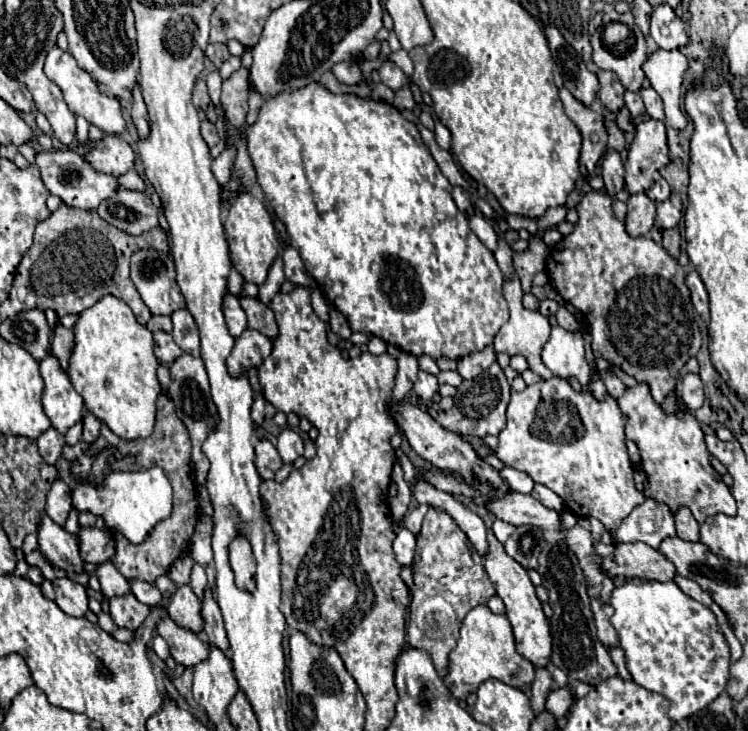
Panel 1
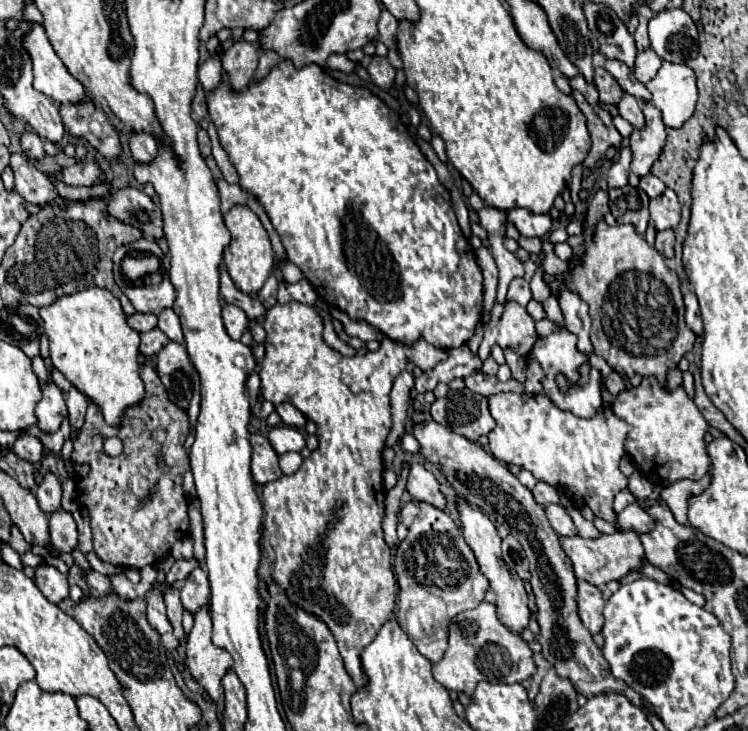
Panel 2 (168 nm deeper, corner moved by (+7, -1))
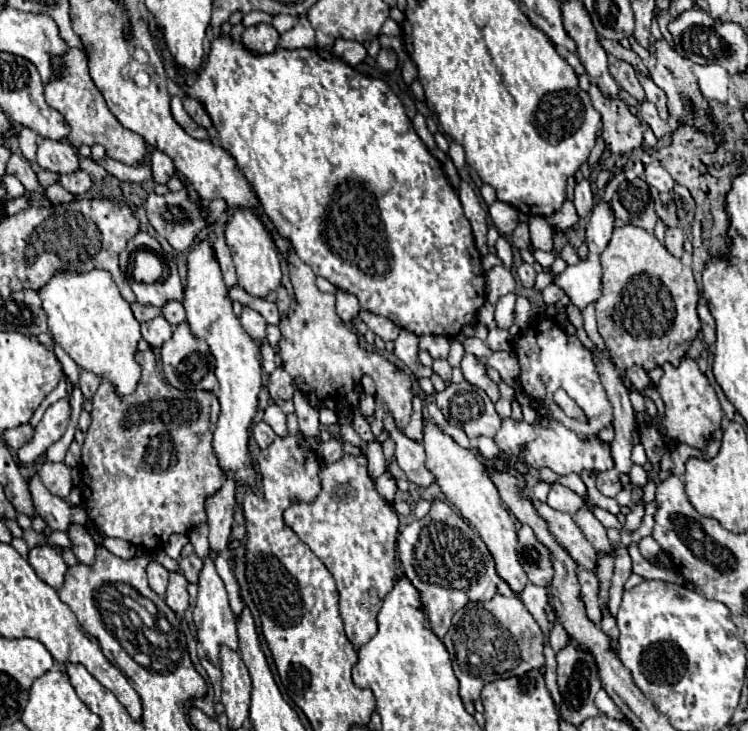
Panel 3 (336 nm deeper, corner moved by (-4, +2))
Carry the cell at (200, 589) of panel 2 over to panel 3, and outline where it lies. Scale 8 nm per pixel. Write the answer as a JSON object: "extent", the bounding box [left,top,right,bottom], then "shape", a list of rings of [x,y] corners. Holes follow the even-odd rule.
{"extent":[178,553,202,583],"shape":[[[192,553],[192,555],[188,555],[188,557],[180,557],[178,559],[178,563],[180,563],[180,573],[190,581],[190,583],[196,583],[198,581],[198,573],[200,573],[200,569],[202,569],[202,559],[196,555],[196,553]]]}

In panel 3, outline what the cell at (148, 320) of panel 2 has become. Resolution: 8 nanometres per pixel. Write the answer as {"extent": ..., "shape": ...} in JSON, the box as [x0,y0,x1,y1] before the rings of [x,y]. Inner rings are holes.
{"extent":[132,303,162,323],"shape":[[[132,303],[132,311],[134,311],[134,317],[140,321],[140,323],[146,323],[150,319],[156,319],[162,315],[162,311],[158,307],[150,307],[150,305],[142,305],[142,303]]]}

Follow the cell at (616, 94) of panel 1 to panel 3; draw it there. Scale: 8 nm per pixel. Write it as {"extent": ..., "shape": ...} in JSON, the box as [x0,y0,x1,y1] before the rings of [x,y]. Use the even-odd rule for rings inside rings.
{"extent":[608,57,644,101],"shape":[[[608,57],[608,63],[610,63],[610,73],[614,77],[614,81],[620,85],[620,89],[624,89],[628,95],[632,95],[634,99],[642,101],[644,99],[644,89],[640,87],[638,83],[638,77],[636,77],[636,71],[632,65],[624,63],[624,61],[618,61],[616,57]]]}

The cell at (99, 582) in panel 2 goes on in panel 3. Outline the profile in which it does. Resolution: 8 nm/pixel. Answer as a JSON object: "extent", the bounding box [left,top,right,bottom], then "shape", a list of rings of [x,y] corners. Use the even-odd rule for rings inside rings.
{"extent":[68,525,96,565],"shape":[[[72,525],[68,535],[70,535],[70,541],[72,541],[72,551],[78,557],[78,561],[84,563],[84,565],[92,565],[94,555],[96,555],[96,543],[86,533],[86,529],[78,527],[78,525]]]}

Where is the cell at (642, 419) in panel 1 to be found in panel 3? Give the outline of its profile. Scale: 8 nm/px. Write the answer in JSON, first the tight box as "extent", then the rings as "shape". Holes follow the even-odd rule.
{"extent":[634,357,722,451],"shape":[[[684,357],[678,367],[672,367],[670,363],[664,363],[662,369],[664,369],[664,375],[658,383],[658,393],[664,401],[664,417],[662,419],[660,417],[650,417],[646,411],[634,413],[636,431],[642,433],[648,425],[654,425],[658,429],[658,421],[662,421],[662,425],[666,429],[666,437],[670,441],[686,443],[686,445],[690,445],[698,451],[706,451],[712,433],[716,429],[720,429],[720,421],[722,421],[722,407],[718,403],[718,397],[716,397],[714,389],[710,387],[708,379],[700,373],[698,365],[690,357]]]}

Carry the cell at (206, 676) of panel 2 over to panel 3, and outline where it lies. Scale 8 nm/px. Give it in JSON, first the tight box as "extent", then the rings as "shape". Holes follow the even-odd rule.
{"extent":[194,551,238,667],"shape":[[[210,551],[210,557],[204,559],[204,567],[200,571],[200,579],[198,579],[198,599],[194,605],[194,627],[198,633],[198,641],[202,643],[208,661],[218,667],[220,665],[220,647],[226,645],[232,651],[238,651],[238,635],[236,635],[236,625],[234,625],[234,613],[230,609],[228,603],[228,595],[226,595],[226,587],[222,583],[222,579],[216,573],[214,567],[214,551]]]}

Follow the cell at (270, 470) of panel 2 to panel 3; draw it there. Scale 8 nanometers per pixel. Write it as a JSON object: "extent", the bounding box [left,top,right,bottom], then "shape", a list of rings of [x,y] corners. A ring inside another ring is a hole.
{"extent":[252,421,276,449],"shape":[[[264,421],[256,423],[254,429],[252,429],[252,437],[256,439],[256,443],[260,445],[260,449],[266,449],[268,445],[272,445],[272,441],[276,439],[276,433],[272,431],[272,427]]]}

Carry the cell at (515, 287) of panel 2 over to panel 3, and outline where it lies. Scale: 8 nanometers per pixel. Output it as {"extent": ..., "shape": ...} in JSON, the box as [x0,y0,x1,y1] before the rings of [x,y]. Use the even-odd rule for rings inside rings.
{"extent":[518,263,536,289],"shape":[[[522,263],[522,265],[518,267],[518,277],[520,277],[522,285],[528,287],[528,289],[532,289],[534,283],[536,283],[536,271],[534,271],[534,267],[528,265],[528,263]]]}

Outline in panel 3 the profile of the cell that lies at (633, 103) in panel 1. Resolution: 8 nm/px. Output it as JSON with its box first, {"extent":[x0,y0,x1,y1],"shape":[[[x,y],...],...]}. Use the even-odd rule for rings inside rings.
{"extent":[640,101,670,143],"shape":[[[640,101],[640,117],[654,131],[654,135],[658,137],[658,141],[670,143],[670,135],[668,135],[666,127],[664,127],[664,121],[660,119],[656,107],[650,101]]]}

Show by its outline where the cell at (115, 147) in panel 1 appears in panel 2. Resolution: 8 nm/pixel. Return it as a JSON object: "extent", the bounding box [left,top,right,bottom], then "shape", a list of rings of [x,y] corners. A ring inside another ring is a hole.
{"extent":[61,162,99,186],"shape":[[[75,162],[61,170],[61,180],[69,186],[93,186],[99,178],[99,166],[95,162]]]}

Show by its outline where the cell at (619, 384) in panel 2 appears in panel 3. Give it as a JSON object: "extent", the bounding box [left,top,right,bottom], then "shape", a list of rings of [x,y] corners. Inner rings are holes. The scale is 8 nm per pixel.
{"extent":[624,367,648,391],"shape":[[[630,367],[630,369],[624,371],[624,375],[626,375],[626,379],[632,383],[632,387],[636,391],[642,391],[642,389],[648,387],[648,375],[646,375],[646,371],[642,367]]]}

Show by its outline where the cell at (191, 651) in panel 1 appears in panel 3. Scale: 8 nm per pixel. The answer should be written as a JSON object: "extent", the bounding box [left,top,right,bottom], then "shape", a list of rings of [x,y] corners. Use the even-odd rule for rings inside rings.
{"extent":[146,561,168,597],"shape":[[[152,561],[146,569],[148,573],[148,585],[154,593],[158,593],[160,597],[164,597],[164,589],[168,587],[168,571],[158,563],[158,561]]]}

